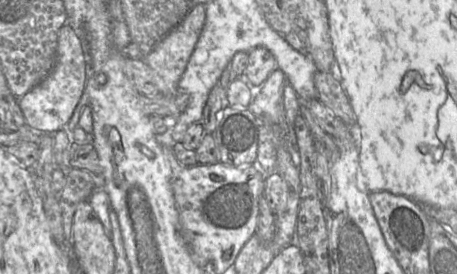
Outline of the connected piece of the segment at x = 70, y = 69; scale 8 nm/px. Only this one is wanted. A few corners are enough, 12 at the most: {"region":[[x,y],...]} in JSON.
{"region":[[74,29],[59,32],[50,74],[19,98],[26,124],[56,133],[89,77]]}

